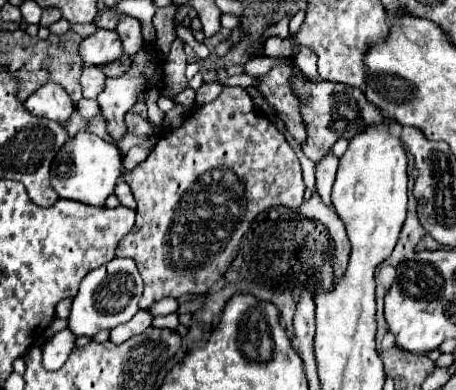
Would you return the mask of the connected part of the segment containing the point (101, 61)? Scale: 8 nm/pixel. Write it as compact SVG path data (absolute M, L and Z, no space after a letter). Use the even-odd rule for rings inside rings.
M97 29L93 35L83 39L79 53L81 59L89 65L105 65L123 55L123 45L117 31Z

